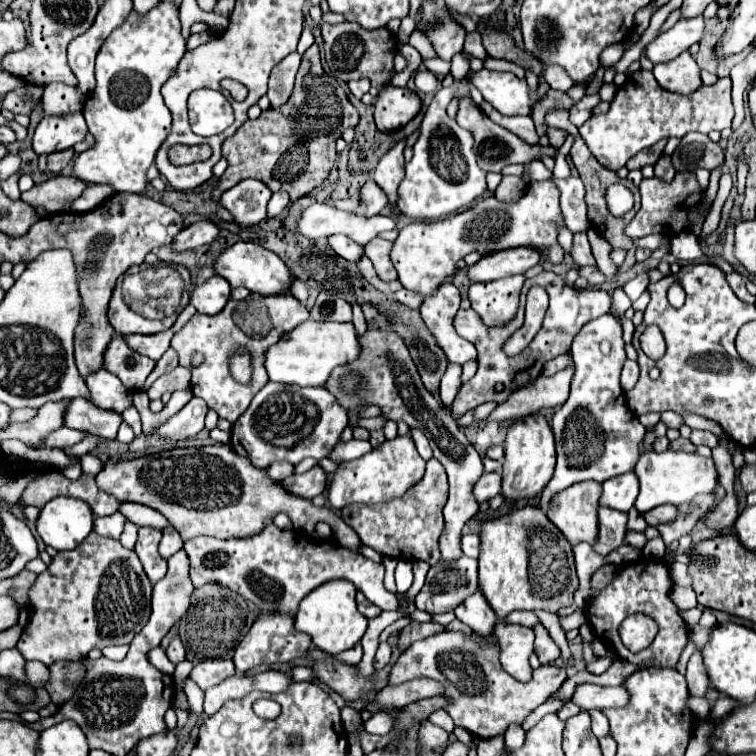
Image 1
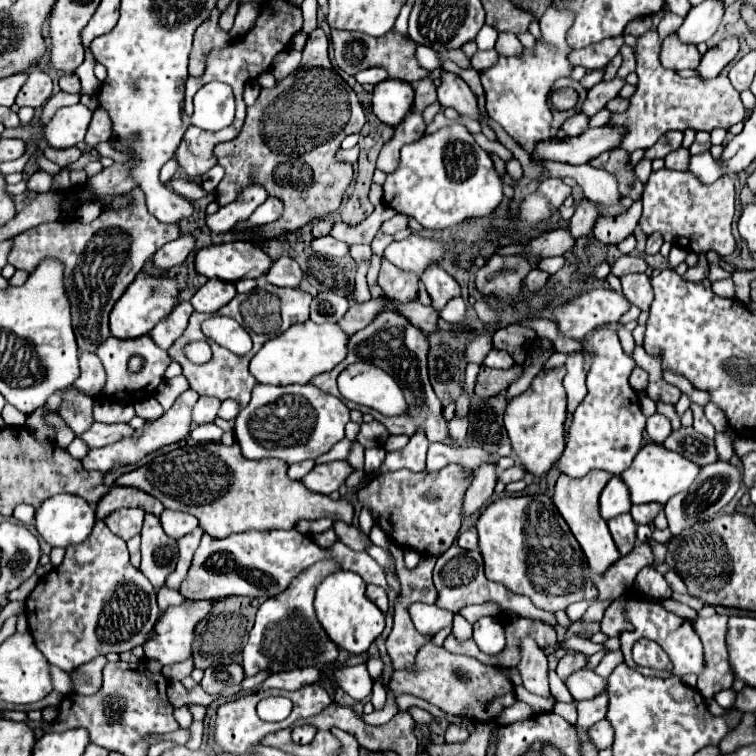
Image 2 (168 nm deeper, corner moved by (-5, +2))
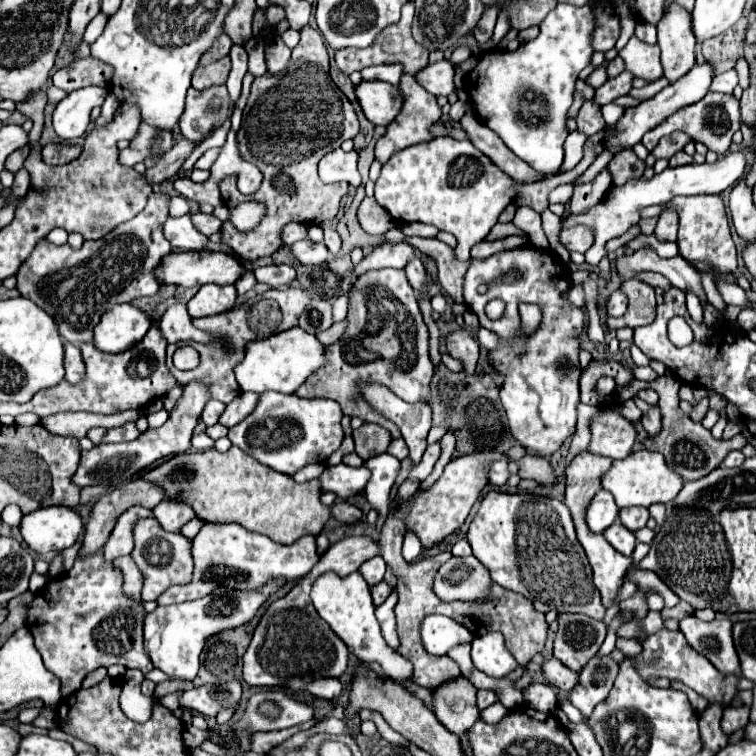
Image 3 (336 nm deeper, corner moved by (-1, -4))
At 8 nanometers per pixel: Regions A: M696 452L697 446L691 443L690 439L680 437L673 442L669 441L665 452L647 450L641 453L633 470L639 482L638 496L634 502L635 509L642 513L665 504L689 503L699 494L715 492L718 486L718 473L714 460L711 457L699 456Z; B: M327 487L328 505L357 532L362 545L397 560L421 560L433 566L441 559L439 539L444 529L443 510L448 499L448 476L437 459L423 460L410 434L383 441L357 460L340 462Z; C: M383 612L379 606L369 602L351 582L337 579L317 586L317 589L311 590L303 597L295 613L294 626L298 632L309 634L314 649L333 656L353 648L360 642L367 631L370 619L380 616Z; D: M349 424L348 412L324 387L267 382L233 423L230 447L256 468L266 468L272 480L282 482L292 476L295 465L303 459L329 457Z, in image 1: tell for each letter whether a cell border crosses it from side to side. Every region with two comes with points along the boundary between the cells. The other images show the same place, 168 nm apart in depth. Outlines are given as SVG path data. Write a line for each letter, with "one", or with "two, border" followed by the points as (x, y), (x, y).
A: two, border (667, 449), (681, 451), (695, 453)
B: two, border (426, 461), (422, 476), (400, 496), (372, 504), (362, 502), (349, 503), (339, 512)
C: two, border (358, 591), (355, 594), (356, 607), (369, 619)
D: two, border (294, 465), (286, 460), (275, 460), (266, 468)

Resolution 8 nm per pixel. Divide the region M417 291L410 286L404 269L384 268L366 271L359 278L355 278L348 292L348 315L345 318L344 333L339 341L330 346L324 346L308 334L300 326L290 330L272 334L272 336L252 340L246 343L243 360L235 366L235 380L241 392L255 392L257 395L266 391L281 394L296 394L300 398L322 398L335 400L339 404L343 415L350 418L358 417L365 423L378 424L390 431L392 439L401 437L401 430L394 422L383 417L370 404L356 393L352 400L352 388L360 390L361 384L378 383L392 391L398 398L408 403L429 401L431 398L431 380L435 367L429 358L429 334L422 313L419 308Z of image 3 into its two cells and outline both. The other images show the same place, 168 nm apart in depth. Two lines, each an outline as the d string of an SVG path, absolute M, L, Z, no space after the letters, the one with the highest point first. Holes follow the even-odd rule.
M384 268L366 271L359 278L355 278L348 292L348 315L345 318L344 333L339 341L325 347L326 364L316 370L296 389L296 396L305 399L322 398L335 400L339 404L343 415L350 418L358 417L365 423L378 424L390 431L392 439L401 437L401 430L394 422L383 417L370 404L356 393L352 400L352 388L360 390L361 384L378 383L392 391L398 398L408 403L429 401L431 398L431 380L435 367L429 358L429 334L422 313L419 308L417 291L410 286L404 269Z
M294 326L285 332L247 342L243 360L235 366L234 374L241 392L259 395L274 391L289 395L295 394L296 389L325 364L325 346L315 335L308 334L300 326Z

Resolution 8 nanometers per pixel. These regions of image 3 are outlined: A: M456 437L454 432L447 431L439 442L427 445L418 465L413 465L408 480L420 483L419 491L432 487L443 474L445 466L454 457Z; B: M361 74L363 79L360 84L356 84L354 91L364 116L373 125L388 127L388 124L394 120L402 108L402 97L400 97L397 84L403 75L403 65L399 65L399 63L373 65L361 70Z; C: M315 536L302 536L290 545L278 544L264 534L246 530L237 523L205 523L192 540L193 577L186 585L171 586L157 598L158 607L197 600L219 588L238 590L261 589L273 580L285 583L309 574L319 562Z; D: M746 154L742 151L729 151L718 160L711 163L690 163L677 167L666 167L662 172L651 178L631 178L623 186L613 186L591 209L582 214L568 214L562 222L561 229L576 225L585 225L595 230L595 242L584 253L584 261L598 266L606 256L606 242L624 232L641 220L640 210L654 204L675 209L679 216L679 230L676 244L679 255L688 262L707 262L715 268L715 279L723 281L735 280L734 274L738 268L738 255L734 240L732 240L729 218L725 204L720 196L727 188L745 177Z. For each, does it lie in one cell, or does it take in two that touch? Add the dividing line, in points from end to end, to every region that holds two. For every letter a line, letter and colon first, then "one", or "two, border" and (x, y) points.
A: two, border (439, 442), (439, 455), (431, 472), (420, 484)
B: two, border (363, 79), (380, 79), (396, 86)
C: one
D: two, border (719, 195), (677, 195), (663, 205)

